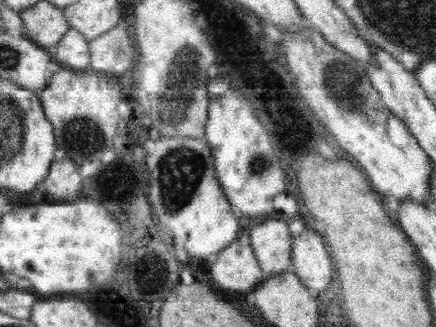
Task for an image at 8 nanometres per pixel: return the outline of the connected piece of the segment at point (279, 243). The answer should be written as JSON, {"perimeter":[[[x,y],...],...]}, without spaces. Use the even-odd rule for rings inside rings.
{"perimeter":[[[280,219],[258,221],[258,225],[250,227],[249,239],[252,253],[266,277],[292,271],[287,222]]]}

